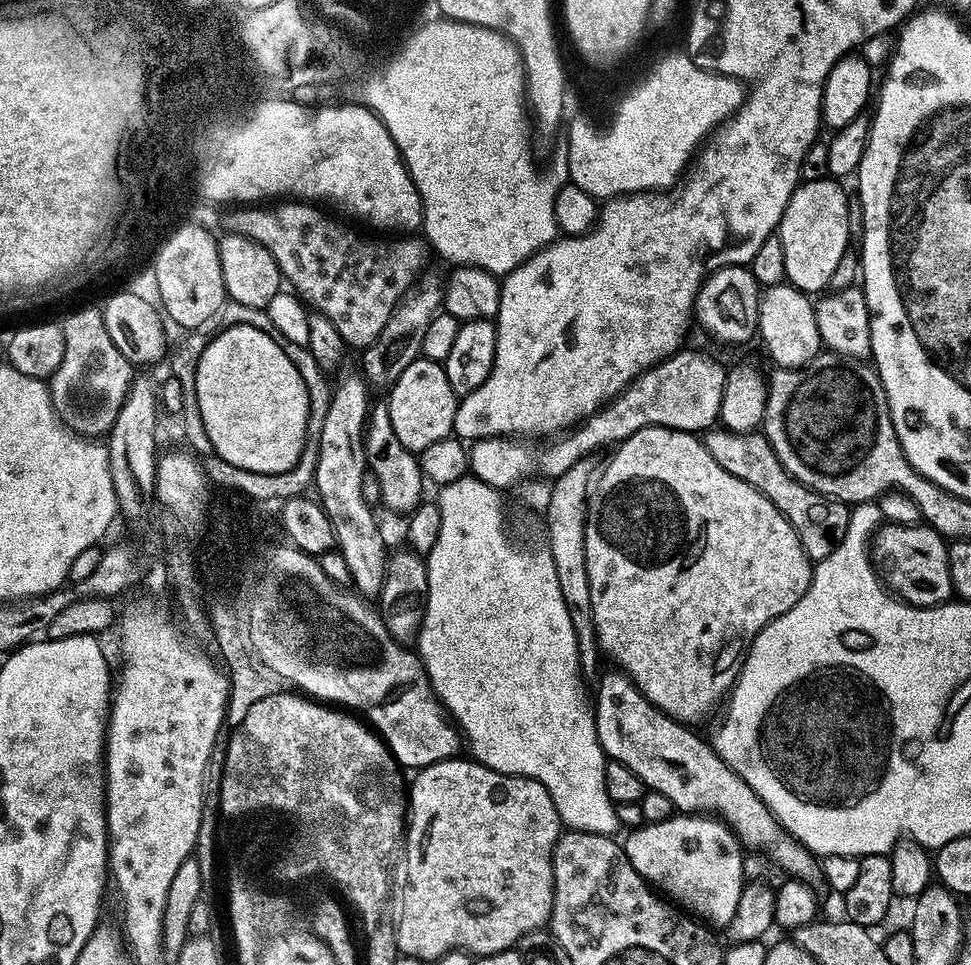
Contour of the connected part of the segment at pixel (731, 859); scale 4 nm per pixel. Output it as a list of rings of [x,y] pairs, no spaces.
[[[679,815],[673,820],[648,824],[630,833],[628,840],[623,841],[624,852],[632,857],[632,865],[640,877],[669,901],[675,902],[705,925],[717,924],[721,930],[727,929],[734,922],[739,903],[745,896],[745,845],[740,843],[739,836],[723,819]]]

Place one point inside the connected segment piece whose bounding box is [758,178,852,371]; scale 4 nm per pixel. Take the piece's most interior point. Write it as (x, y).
(814, 233)

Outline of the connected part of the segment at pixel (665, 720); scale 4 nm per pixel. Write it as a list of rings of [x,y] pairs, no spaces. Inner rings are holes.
[[[605,671],[598,680],[600,693],[594,696],[594,715],[598,738],[609,761],[626,766],[642,778],[645,789],[665,796],[670,803],[682,804],[683,811],[691,811],[693,802],[704,798],[703,792],[712,786],[724,786],[728,780],[738,784],[740,775],[730,766],[707,739],[681,721],[673,720],[655,708],[640,692],[633,680],[622,671]]]

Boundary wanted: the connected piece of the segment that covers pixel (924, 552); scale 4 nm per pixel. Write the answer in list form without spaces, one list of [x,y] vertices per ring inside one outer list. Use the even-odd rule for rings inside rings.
[[[885,523],[875,533],[870,545],[872,562],[882,577],[889,592],[895,594],[913,608],[939,608],[953,599],[952,579],[950,578],[950,544],[943,536],[927,526],[921,527],[920,552],[908,537],[904,524]]]

